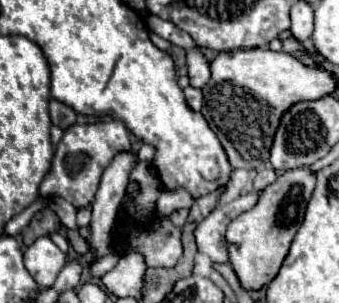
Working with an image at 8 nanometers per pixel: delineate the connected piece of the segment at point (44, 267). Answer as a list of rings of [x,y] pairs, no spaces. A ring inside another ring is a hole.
[[[38,238],[26,252],[24,252],[24,266],[32,274],[38,286],[50,286],[60,268],[66,262],[66,254],[60,252],[60,248],[48,238]]]

